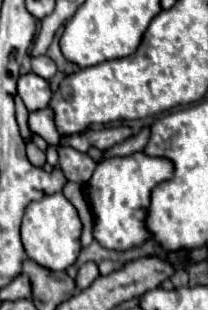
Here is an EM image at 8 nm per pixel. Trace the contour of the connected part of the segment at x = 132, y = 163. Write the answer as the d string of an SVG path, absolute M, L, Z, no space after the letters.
M135 152L131 156L113 156L97 164L91 180L87 182L87 198L93 212L95 240L107 250L131 250L141 246L151 238L149 228L145 228L145 216L149 212L151 192L157 184L173 176L173 162L159 156L145 156L145 152Z

